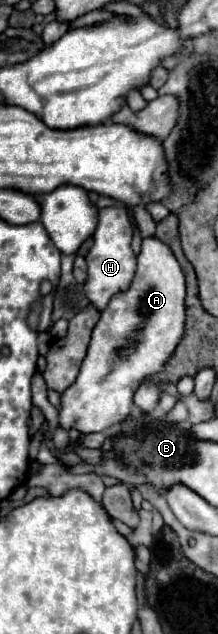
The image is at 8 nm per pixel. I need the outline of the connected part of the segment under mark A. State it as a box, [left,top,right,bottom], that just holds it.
[60,237,186,433]

